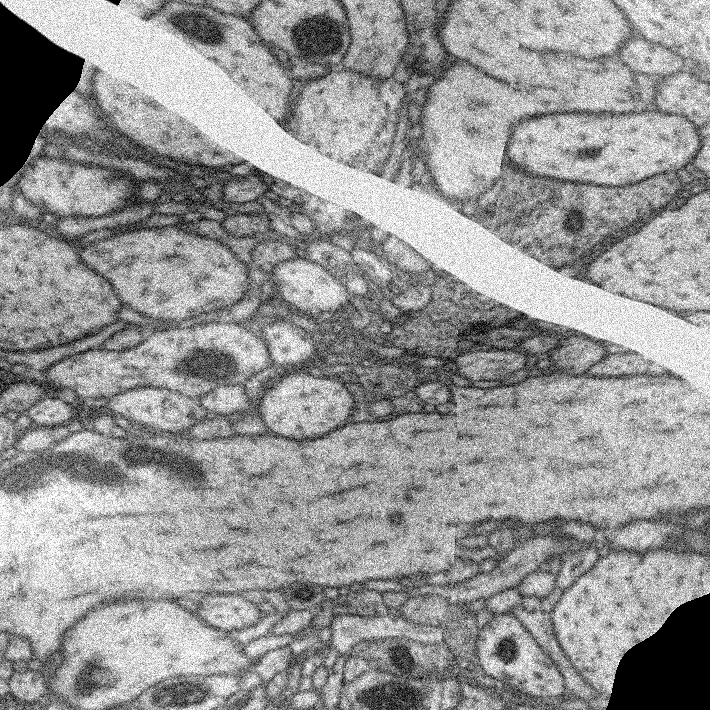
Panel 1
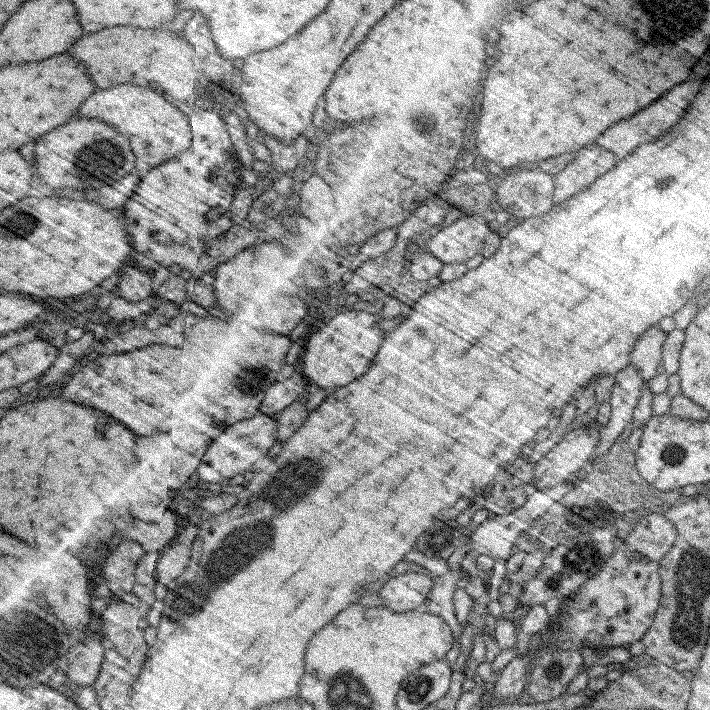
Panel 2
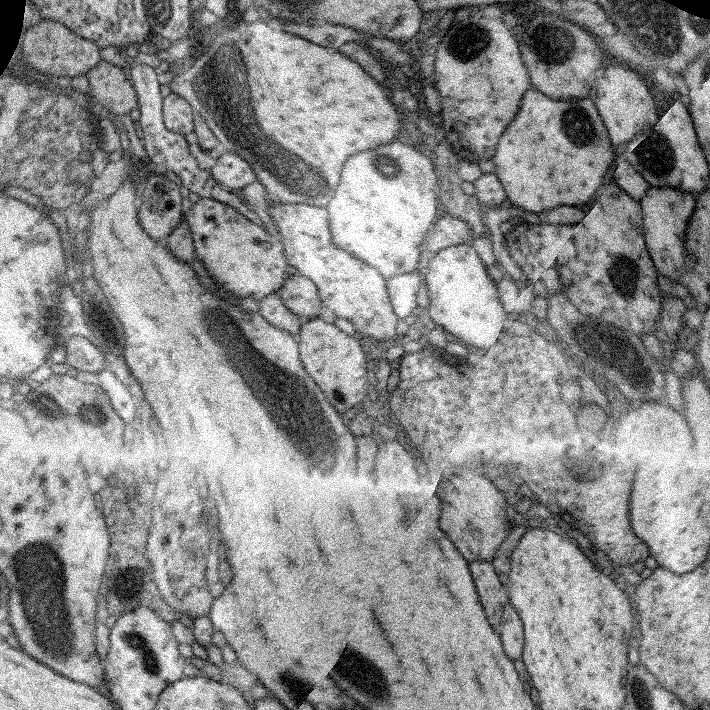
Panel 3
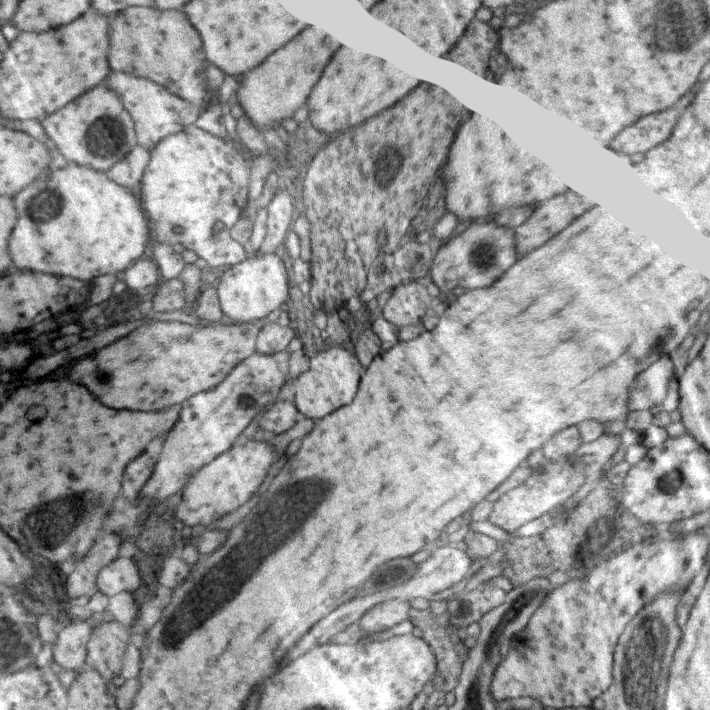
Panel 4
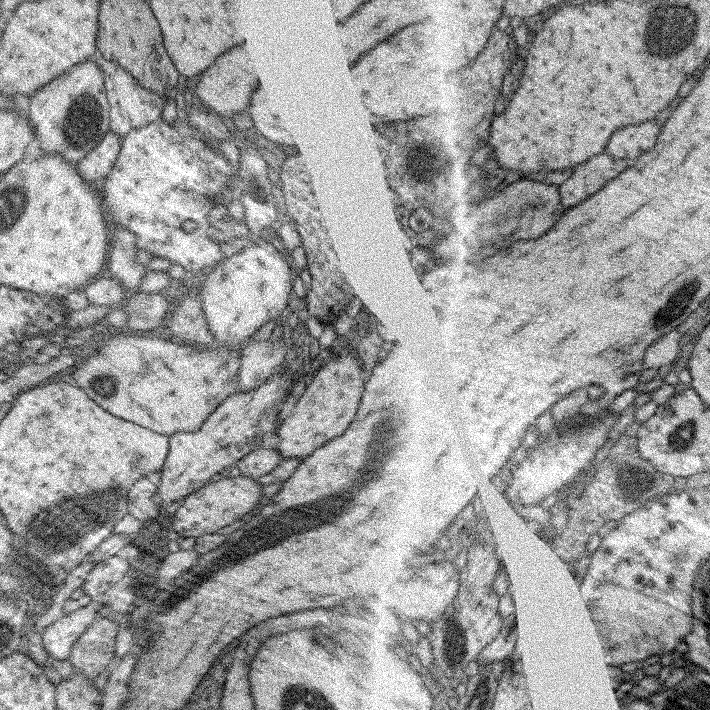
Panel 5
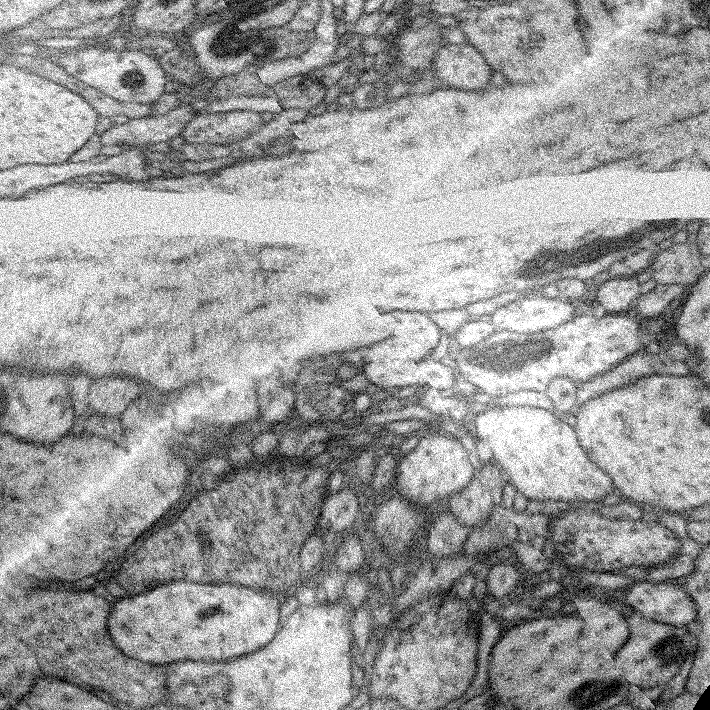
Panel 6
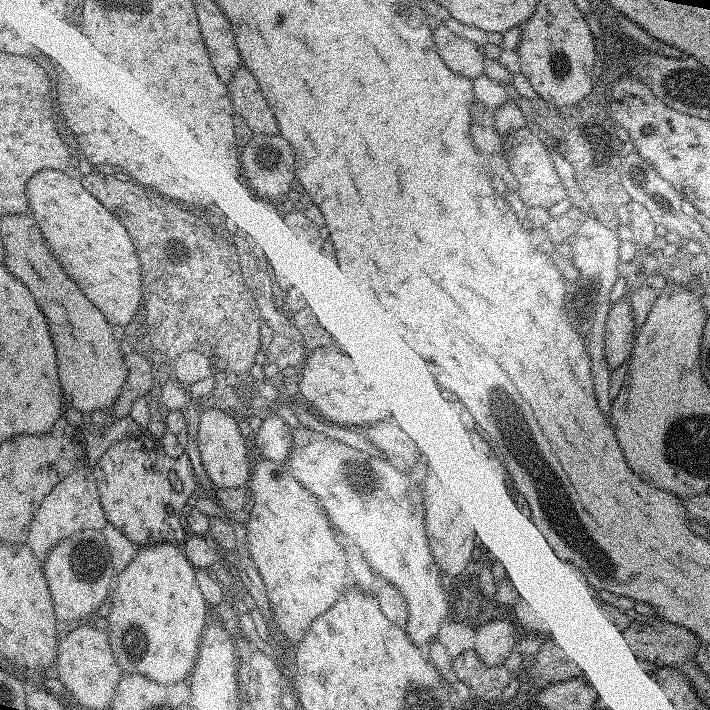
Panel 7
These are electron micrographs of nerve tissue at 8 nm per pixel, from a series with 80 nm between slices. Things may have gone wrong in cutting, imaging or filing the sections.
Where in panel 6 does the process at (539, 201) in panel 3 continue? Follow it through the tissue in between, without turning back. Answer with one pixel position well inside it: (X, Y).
(571, 670)

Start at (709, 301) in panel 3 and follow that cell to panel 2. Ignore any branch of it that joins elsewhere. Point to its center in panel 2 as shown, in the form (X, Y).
(163, 62)

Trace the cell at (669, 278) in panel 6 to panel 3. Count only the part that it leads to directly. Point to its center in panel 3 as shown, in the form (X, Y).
(110, 87)

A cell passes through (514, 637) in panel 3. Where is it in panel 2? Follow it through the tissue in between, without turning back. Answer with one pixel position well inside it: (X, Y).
(649, 124)

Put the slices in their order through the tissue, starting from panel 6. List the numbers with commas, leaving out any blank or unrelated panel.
6, 1, 2, 7, 4, 5, 3

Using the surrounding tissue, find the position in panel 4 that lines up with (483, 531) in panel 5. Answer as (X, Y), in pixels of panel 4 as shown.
(477, 533)

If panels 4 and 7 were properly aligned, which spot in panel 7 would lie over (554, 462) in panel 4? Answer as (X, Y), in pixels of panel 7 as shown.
(504, 155)

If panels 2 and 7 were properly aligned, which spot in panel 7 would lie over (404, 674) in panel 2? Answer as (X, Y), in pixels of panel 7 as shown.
(693, 366)

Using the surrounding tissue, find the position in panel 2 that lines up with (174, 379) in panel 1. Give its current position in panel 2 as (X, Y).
(226, 416)

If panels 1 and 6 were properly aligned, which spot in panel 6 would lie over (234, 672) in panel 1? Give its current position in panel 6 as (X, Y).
(450, 3)

